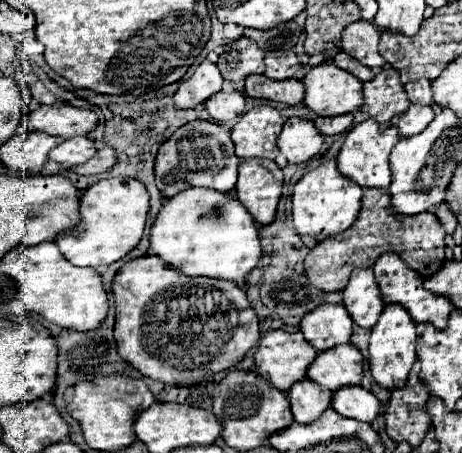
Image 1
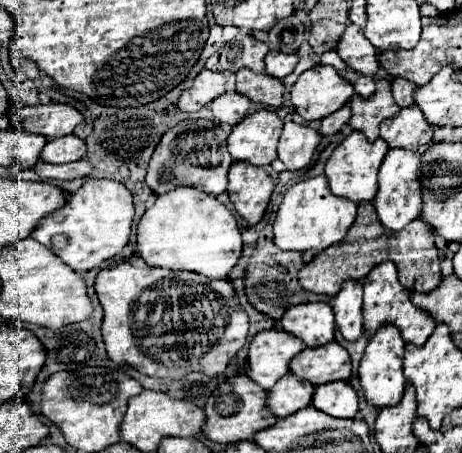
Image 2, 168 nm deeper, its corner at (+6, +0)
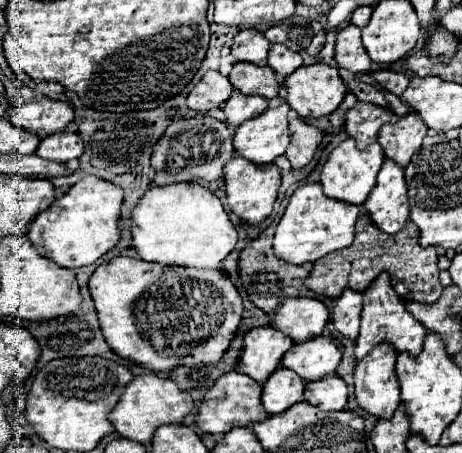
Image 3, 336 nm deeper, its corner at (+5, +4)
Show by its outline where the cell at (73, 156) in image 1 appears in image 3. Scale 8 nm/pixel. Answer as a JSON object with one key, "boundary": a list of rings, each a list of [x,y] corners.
{"boundary":[[[62,131],[62,133],[54,133],[42,139],[36,149],[36,155],[48,161],[66,163],[70,159],[80,157],[82,151],[84,151],[84,143],[80,141],[80,137],[76,133]]]}

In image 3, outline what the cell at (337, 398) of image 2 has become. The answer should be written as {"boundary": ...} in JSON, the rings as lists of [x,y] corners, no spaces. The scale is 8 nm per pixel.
{"boundary":[[[326,375],[320,381],[306,383],[304,401],[322,409],[322,411],[340,411],[346,409],[348,389],[338,375]]]}

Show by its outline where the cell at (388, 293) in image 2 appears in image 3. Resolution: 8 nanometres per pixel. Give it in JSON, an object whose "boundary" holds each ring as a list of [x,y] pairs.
{"boundary":[[[380,273],[380,277],[362,293],[364,295],[364,309],[362,309],[362,325],[360,325],[360,335],[356,339],[356,349],[354,349],[354,359],[362,361],[378,343],[388,341],[396,353],[410,353],[410,357],[416,357],[422,349],[424,337],[426,337],[426,327],[422,323],[414,321],[410,313],[404,309],[402,299],[396,295],[390,283],[388,273]]]}

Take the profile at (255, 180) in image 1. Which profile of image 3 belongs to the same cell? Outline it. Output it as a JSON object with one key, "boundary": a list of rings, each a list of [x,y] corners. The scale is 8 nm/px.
{"boundary":[[[232,157],[226,163],[224,179],[226,179],[228,205],[240,219],[256,225],[272,213],[272,207],[274,207],[274,201],[276,201],[278,189],[280,189],[280,169],[274,163],[256,165],[252,161],[246,161],[244,157]]]}

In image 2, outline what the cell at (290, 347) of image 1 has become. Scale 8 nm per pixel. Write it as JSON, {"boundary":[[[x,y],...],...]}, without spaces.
{"boundary":[[[273,327],[259,331],[249,345],[247,375],[269,391],[285,373],[289,373],[289,361],[301,351],[303,343],[283,329]]]}

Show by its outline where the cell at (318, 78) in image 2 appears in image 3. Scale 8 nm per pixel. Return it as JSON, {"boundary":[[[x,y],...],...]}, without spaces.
{"boundary":[[[324,63],[302,65],[288,75],[282,85],[288,91],[286,103],[302,119],[330,115],[346,95],[346,85],[342,83],[338,69]]]}

